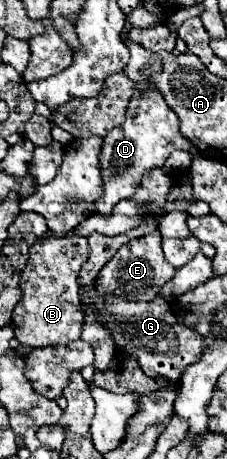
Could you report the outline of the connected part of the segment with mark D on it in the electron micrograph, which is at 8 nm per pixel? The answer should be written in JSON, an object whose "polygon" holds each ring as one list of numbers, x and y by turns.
{"polygon":[[148,87,146,91,134,89,132,101,126,109,126,121,124,125,112,129,104,137,104,147,100,155,100,165,102,165,102,177,104,177,104,197,96,201,96,213,110,217,112,207,122,201,130,199,144,173,156,167,164,167,164,161,172,151,192,151,192,143,180,133,178,129,178,117,176,113,166,105,164,97,156,87]]}

